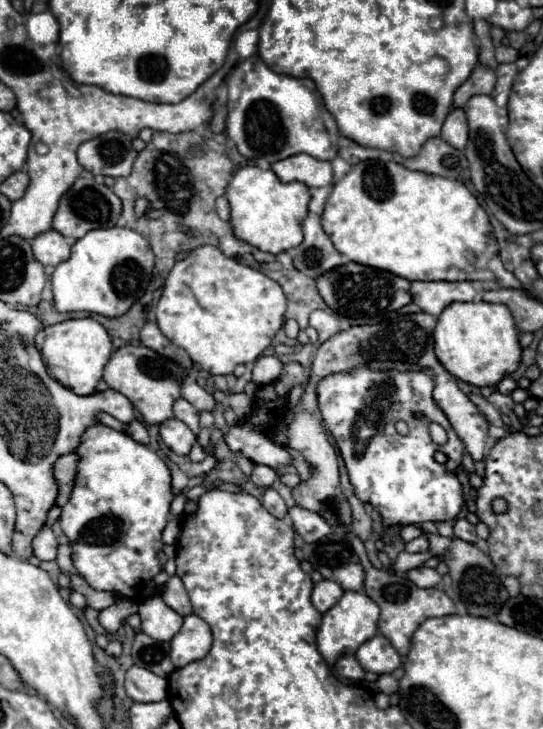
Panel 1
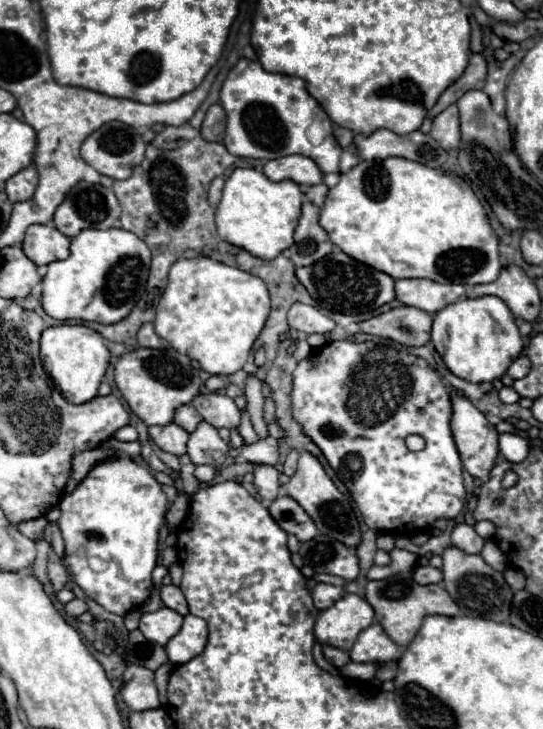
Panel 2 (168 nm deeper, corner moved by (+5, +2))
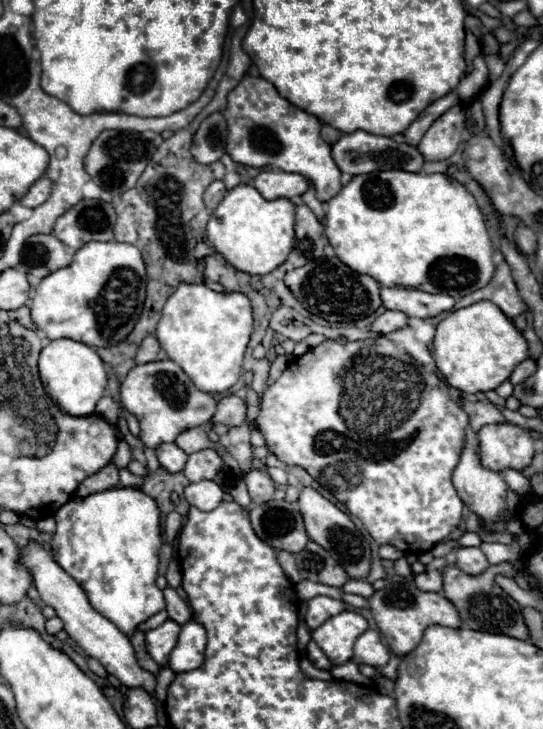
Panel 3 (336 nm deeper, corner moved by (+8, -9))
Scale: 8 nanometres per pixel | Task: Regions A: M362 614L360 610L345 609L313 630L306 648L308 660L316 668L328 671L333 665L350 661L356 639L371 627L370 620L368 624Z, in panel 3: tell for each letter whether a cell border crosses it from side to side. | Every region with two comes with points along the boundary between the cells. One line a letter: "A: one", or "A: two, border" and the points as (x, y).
A: two, border (312, 639), (322, 652), (332, 665)

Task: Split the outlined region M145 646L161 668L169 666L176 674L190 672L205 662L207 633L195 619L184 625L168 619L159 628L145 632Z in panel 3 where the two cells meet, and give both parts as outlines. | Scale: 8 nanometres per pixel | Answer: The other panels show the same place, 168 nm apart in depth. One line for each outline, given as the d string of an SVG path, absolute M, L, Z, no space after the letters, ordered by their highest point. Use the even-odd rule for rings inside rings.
M166 620L162 626L145 632L145 646L148 654L161 668L168 666L172 649L178 643L181 625L174 620Z
M195 619L181 625L176 647L170 653L168 666L176 674L200 668L205 662L207 633L204 626Z

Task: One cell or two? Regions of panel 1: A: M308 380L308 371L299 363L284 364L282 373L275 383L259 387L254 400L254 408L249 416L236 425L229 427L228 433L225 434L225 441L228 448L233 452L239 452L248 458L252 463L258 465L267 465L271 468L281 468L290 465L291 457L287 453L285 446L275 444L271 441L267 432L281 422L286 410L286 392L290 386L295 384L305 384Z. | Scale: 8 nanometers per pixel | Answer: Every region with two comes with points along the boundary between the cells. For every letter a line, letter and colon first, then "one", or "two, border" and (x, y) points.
A: one

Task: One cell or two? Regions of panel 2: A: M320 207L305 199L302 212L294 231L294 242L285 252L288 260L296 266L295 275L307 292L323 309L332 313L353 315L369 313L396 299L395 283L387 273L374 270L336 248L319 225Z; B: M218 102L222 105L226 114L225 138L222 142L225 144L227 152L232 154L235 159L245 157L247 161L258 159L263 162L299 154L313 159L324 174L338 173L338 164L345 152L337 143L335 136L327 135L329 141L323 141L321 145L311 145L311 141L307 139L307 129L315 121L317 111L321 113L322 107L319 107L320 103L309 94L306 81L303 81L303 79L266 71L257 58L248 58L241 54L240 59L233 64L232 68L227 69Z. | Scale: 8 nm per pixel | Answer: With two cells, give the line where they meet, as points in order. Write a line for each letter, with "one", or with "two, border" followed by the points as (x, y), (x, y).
A: two, border (335, 247), (321, 259), (296, 268)
B: one

